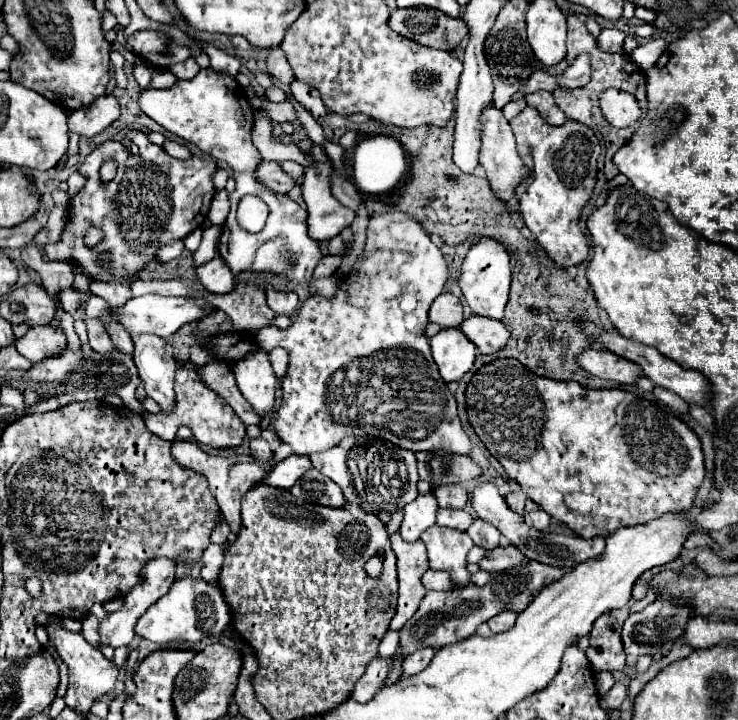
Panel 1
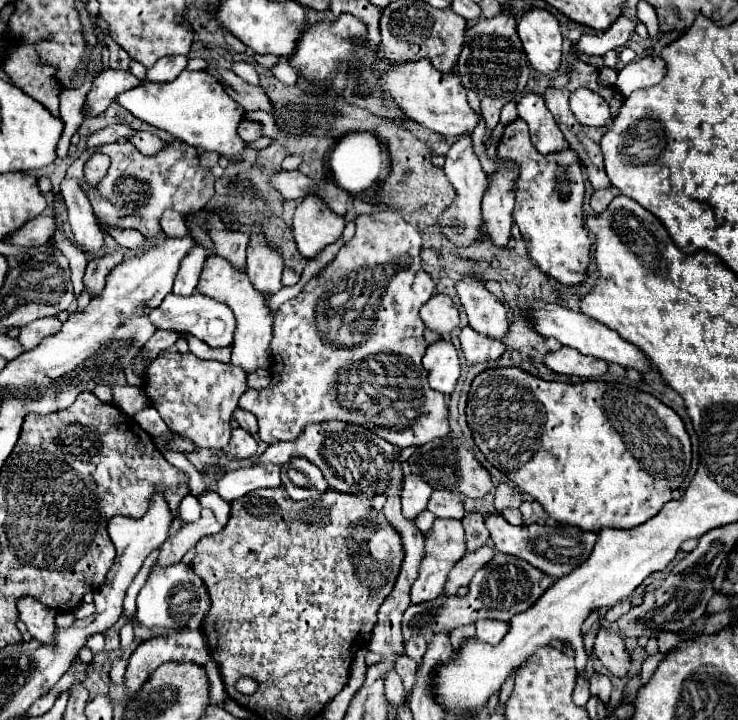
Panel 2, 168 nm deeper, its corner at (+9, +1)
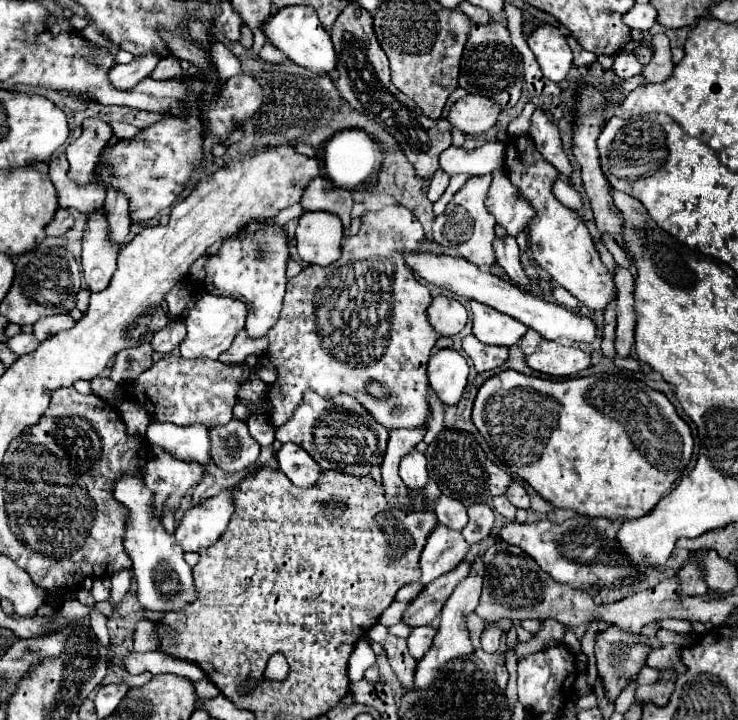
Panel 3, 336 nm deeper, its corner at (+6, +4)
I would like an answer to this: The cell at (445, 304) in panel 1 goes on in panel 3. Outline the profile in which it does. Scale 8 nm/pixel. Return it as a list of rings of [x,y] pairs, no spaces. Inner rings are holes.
[[[443,295],[431,301],[427,313],[429,313],[431,327],[443,337],[457,335],[467,323],[467,309],[459,301]]]

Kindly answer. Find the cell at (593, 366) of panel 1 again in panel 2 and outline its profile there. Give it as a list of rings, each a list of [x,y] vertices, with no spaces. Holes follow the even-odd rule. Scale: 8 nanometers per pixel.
[[[560,348],[546,356],[546,366],[558,374],[580,376],[580,378],[600,378],[608,372],[608,364],[594,358],[574,352],[574,348]]]

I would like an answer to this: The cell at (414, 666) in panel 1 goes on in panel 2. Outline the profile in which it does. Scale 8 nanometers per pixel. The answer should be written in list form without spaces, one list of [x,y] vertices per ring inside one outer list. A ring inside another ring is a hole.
[[[414,636],[414,638],[410,638],[410,640],[406,642],[406,654],[408,654],[416,664],[422,664],[424,654],[426,654],[426,648],[428,648],[428,644],[426,644],[424,636]]]

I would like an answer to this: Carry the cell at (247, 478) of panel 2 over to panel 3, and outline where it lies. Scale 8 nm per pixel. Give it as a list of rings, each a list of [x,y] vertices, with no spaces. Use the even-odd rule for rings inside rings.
[[[225,489],[217,497],[191,507],[183,515],[179,527],[175,529],[175,539],[181,543],[183,551],[197,551],[217,541],[233,511],[233,501],[229,501],[231,491],[233,489]]]

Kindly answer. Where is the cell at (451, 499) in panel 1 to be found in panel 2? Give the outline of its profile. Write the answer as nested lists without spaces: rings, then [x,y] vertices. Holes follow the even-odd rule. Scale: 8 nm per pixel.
[[[434,490],[428,502],[428,510],[438,518],[462,518],[464,506],[458,492],[442,492]]]

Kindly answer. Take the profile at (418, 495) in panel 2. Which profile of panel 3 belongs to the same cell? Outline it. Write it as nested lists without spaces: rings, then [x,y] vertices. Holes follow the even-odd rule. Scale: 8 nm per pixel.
[[[411,449],[399,465],[399,475],[403,479],[403,483],[411,489],[411,491],[421,491],[427,483],[427,469],[425,469],[425,455],[417,449]]]

